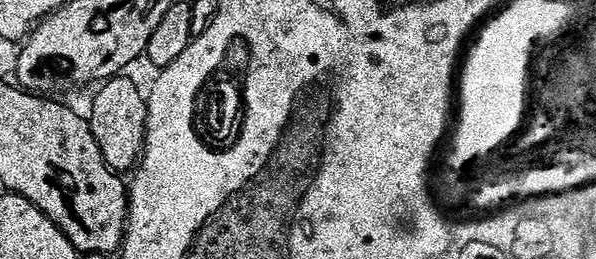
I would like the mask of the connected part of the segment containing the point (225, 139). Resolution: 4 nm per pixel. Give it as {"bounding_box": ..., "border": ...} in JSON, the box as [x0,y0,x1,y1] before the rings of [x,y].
{"bounding_box":[190,50,254,156],"border":[[[231,50],[210,68],[211,72],[203,74],[202,84],[194,88],[194,100],[190,100],[190,132],[194,132],[198,148],[210,152],[210,156],[230,156],[246,140],[246,124],[250,124],[250,68],[254,68],[251,52]]]}

